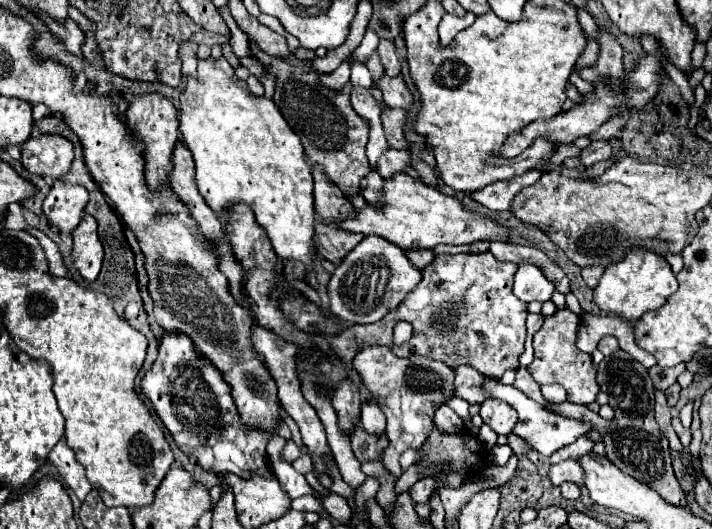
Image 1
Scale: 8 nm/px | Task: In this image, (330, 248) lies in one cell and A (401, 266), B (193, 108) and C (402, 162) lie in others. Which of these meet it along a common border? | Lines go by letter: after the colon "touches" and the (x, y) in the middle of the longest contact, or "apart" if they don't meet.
A: touches (349, 251)
B: touches (313, 234)
C: apart

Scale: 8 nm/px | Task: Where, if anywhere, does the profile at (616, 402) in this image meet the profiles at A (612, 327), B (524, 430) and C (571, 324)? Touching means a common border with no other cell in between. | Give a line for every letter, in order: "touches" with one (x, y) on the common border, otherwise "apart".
A: touches (633, 358)
B: touches (570, 417)
C: touches (596, 378)

